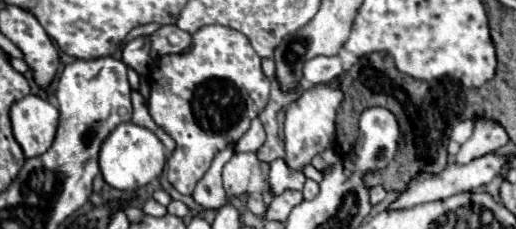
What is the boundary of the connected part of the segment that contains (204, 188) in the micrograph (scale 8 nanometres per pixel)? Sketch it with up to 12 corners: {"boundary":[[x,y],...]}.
{"boundary":[[233,146],[221,150],[207,174],[197,182],[193,200],[219,210],[227,204],[221,168]]}

